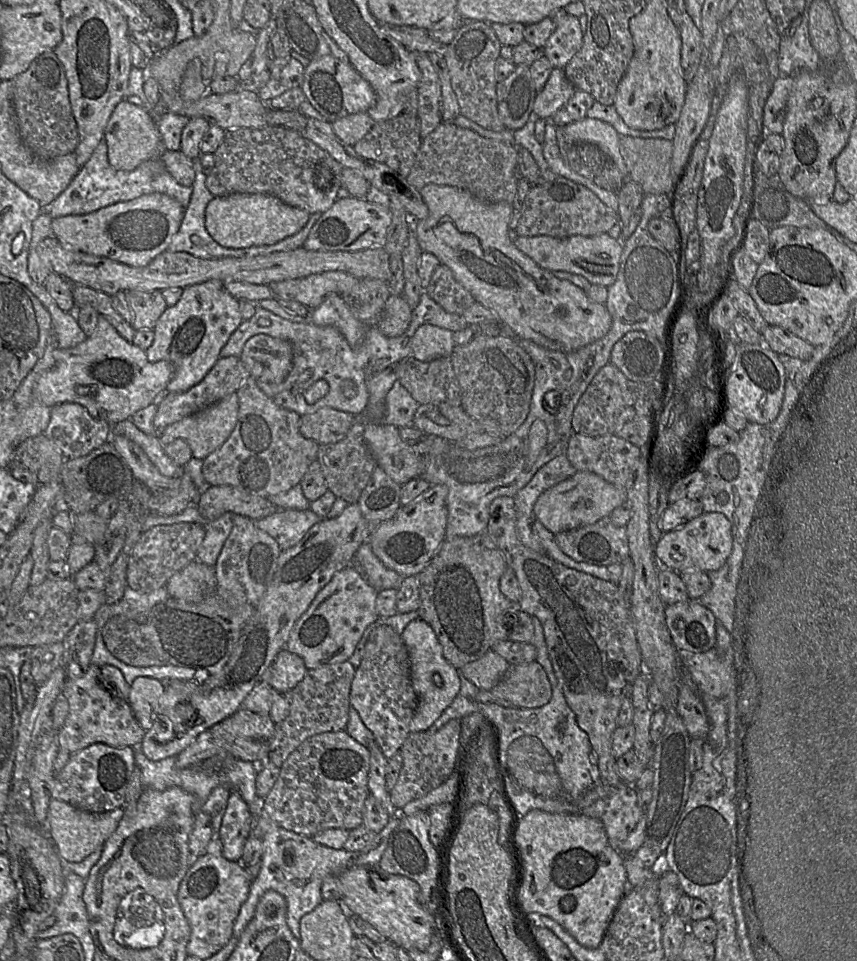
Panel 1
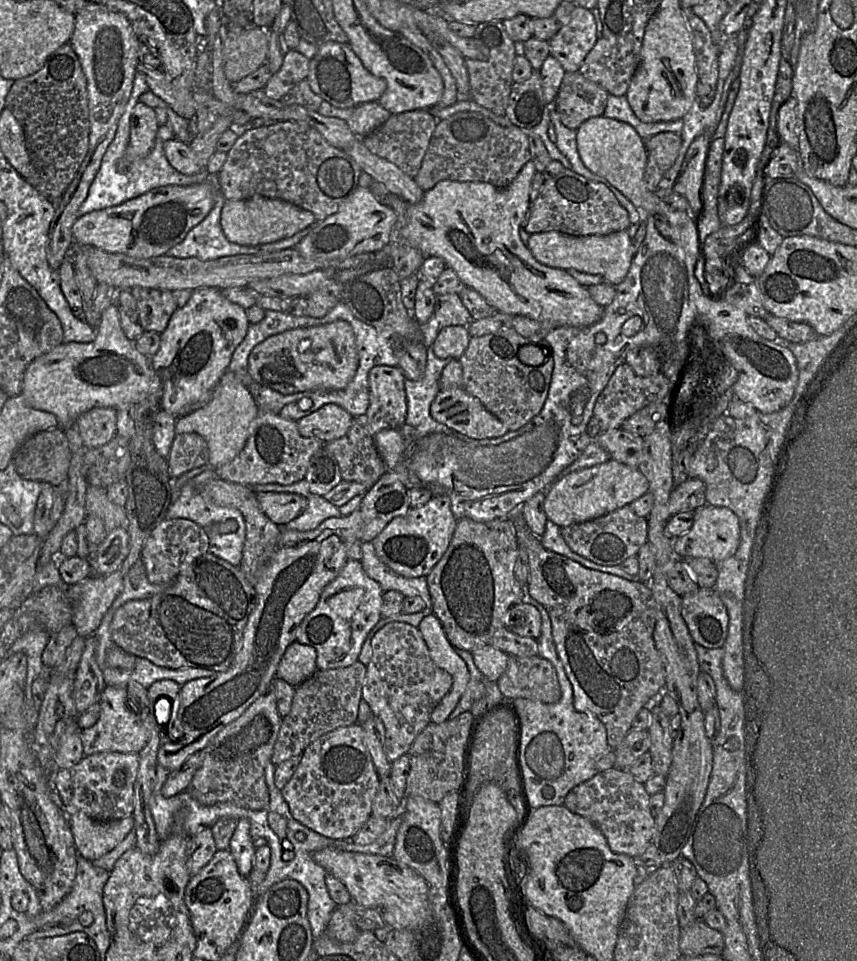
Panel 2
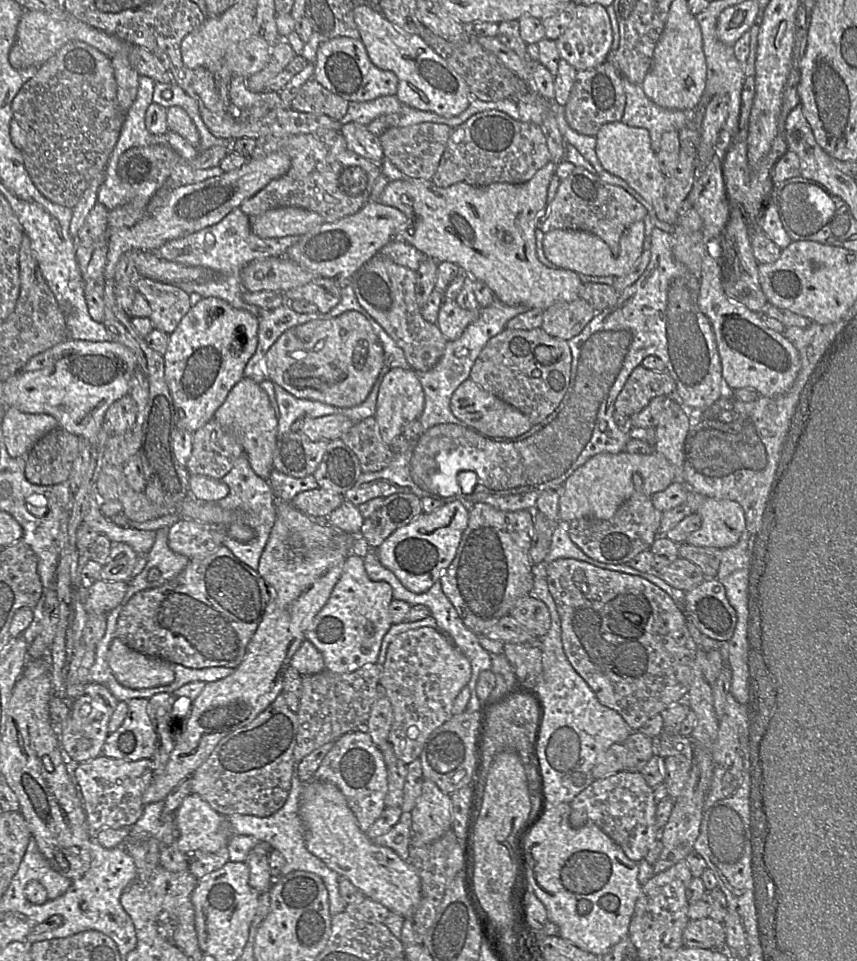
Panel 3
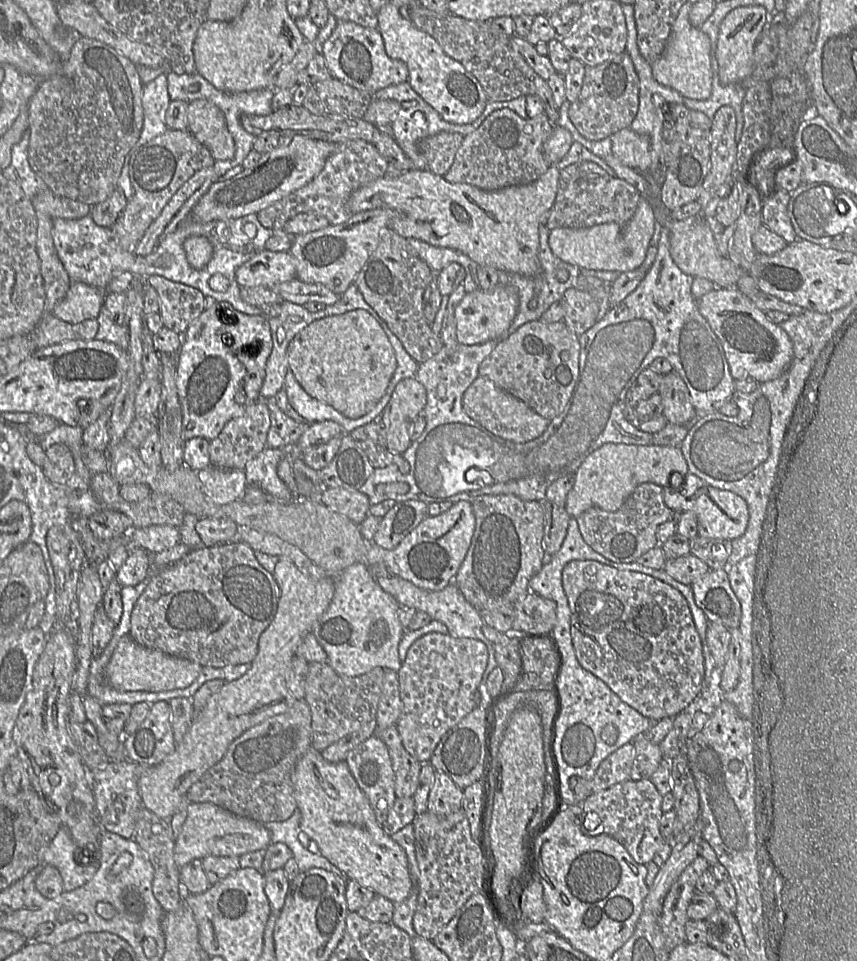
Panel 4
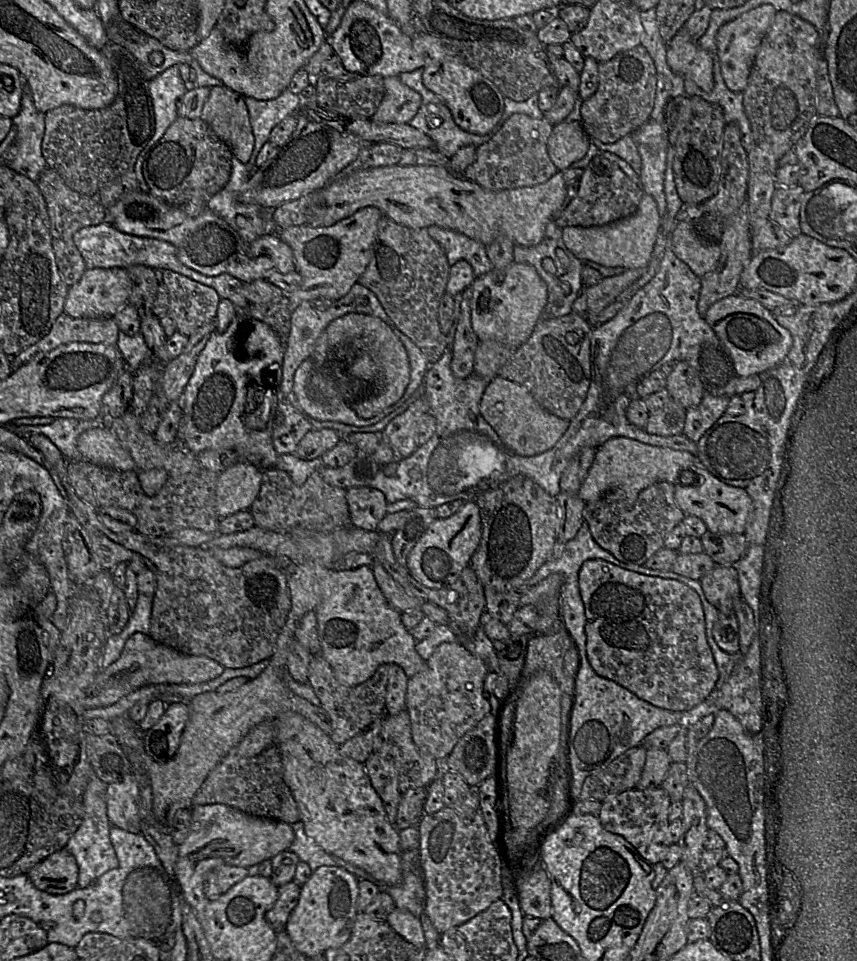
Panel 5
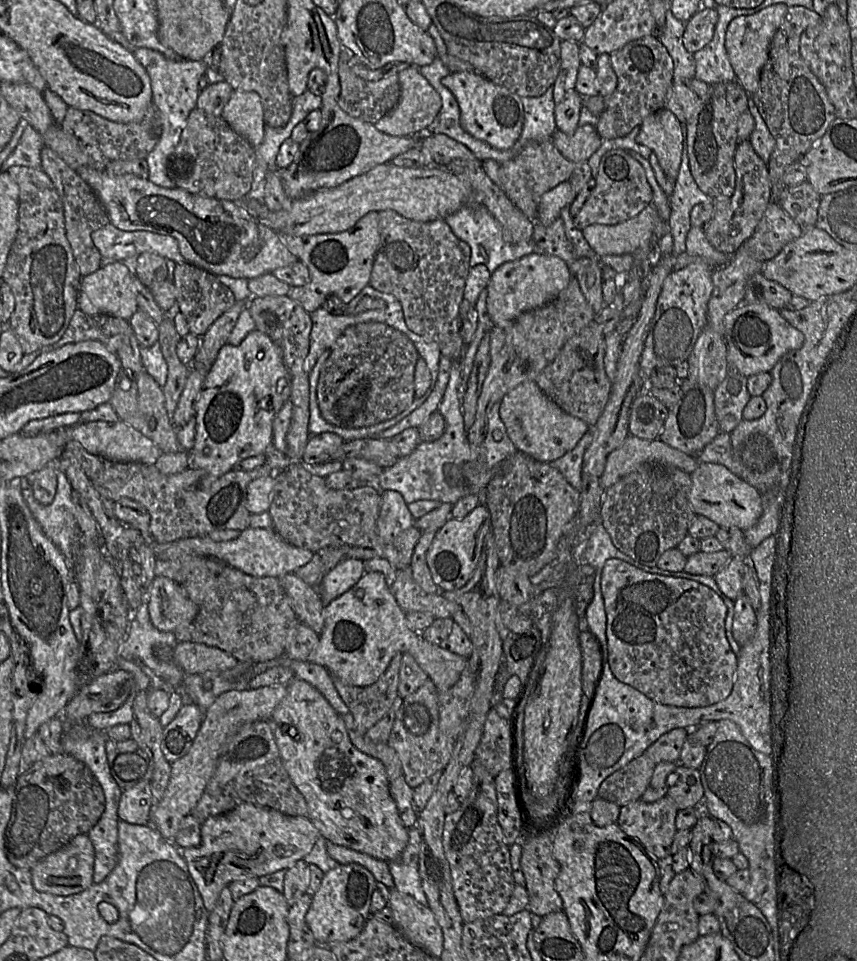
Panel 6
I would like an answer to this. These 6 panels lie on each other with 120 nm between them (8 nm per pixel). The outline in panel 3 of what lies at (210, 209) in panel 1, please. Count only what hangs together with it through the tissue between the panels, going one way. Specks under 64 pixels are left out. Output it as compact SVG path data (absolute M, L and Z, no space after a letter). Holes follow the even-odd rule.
M280 207L250 217L252 232L260 238L302 236L325 223L316 212L300 207Z

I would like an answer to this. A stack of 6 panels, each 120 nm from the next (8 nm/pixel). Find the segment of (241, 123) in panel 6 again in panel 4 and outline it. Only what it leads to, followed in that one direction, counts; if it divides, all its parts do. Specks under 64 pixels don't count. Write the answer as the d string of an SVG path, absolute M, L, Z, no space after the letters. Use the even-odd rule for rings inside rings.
M205 99L189 102L187 130L210 150L216 160L234 157L235 141L228 130L225 115L212 102Z

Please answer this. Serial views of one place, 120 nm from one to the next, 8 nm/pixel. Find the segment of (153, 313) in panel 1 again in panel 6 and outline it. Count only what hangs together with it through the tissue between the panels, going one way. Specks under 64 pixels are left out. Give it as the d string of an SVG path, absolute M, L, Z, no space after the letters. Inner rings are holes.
M177 264L172 282L176 287L176 304L179 311L185 317L190 333L199 337L237 302L232 290L219 281L215 274L192 264Z

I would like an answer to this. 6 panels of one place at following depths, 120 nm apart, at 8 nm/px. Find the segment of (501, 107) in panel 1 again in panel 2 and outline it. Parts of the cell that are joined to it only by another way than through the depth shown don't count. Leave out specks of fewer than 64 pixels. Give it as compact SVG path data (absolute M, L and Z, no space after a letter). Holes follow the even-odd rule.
M533 69L526 81L514 82L505 116L514 126L531 129L541 122L547 105L540 74Z

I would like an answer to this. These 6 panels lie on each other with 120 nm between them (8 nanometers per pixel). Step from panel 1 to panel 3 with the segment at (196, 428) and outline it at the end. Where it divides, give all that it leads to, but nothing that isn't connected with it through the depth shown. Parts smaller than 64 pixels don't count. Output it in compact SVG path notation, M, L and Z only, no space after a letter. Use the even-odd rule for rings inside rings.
M250 378L241 379L216 410L213 420L235 435L250 466L259 476L269 479L273 471L279 427L278 418L266 391Z

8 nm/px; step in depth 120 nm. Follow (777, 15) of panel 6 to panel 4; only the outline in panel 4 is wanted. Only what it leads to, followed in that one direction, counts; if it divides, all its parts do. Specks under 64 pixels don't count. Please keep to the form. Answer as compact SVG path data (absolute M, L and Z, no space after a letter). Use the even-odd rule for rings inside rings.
M745 6L733 9L720 25L716 58L720 80L724 85L738 84L748 78L754 68L754 49L764 28L769 24L770 13L763 6Z

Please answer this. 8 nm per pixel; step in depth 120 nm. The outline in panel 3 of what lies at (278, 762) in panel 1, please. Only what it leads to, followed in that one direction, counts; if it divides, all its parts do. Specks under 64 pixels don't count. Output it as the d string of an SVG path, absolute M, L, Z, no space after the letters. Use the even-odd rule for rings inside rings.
M366 665L351 673L333 673L324 670L305 676L301 684L297 740L294 758L298 763L313 750L335 741L340 736L364 728L374 702L378 697L378 683L382 665Z

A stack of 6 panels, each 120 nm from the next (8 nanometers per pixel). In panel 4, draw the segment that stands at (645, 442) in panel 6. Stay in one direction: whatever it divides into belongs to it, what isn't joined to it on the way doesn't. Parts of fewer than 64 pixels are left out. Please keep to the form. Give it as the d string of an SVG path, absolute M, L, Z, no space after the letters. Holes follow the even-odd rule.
M606 443L591 453L575 472L575 482L564 507L572 518L593 506L614 512L621 508L640 484L681 488L687 473L690 473L688 465L679 447Z

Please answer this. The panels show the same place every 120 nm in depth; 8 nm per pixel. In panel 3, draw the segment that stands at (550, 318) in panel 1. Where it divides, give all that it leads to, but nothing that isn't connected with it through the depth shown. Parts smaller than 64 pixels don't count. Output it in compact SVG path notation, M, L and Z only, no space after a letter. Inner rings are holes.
M549 162L530 180L517 184L493 183L473 186L455 183L448 187L438 187L431 180L403 177L389 181L377 200L399 209L406 216L406 222L397 230L397 239L412 245L437 262L448 261L456 264L474 281L484 282L495 298L505 305L545 311L556 303L572 302L580 298L581 286L578 273L548 268L536 256L535 229L538 227L538 213L546 205L549 183L555 175L557 165Z

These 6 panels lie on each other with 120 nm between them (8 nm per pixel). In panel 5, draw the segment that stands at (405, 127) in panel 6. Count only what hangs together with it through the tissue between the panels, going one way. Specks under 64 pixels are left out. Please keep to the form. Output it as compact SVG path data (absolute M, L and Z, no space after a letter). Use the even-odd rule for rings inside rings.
M399 76L386 77L384 86L384 97L370 120L378 124L409 124L421 106L421 95L402 83Z

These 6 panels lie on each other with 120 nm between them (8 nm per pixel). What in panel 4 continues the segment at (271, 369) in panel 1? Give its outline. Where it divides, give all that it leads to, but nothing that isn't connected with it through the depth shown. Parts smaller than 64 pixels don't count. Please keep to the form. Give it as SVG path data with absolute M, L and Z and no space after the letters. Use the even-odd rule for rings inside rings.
M362 309L312 322L293 338L288 346L287 358L290 373L309 395L331 405L350 419L361 418L375 408L397 368L396 355L388 336L378 321Z

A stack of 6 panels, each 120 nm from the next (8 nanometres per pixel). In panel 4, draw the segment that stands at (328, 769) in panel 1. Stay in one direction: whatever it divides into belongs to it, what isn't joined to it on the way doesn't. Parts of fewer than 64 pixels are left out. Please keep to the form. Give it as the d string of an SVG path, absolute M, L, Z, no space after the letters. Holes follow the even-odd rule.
M373 735L351 750L347 754L345 762L358 786L368 798L377 822L382 825L397 799L395 795L395 774L387 746L376 735Z

